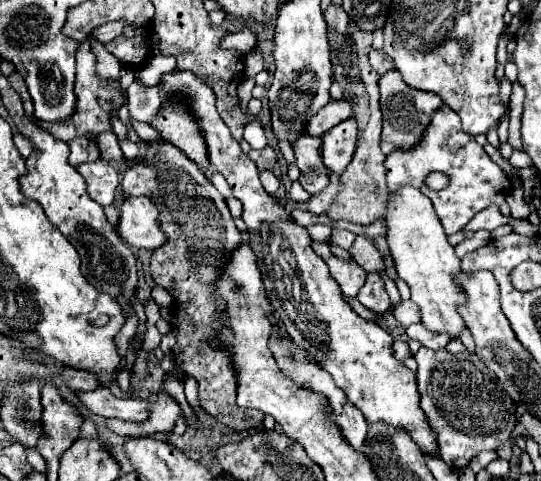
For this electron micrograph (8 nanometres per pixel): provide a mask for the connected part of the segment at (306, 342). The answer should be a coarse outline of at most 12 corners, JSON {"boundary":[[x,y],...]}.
{"boundary":[[192,71],[164,73],[242,203],[266,295],[368,423],[436,437],[392,335],[342,297]]}

